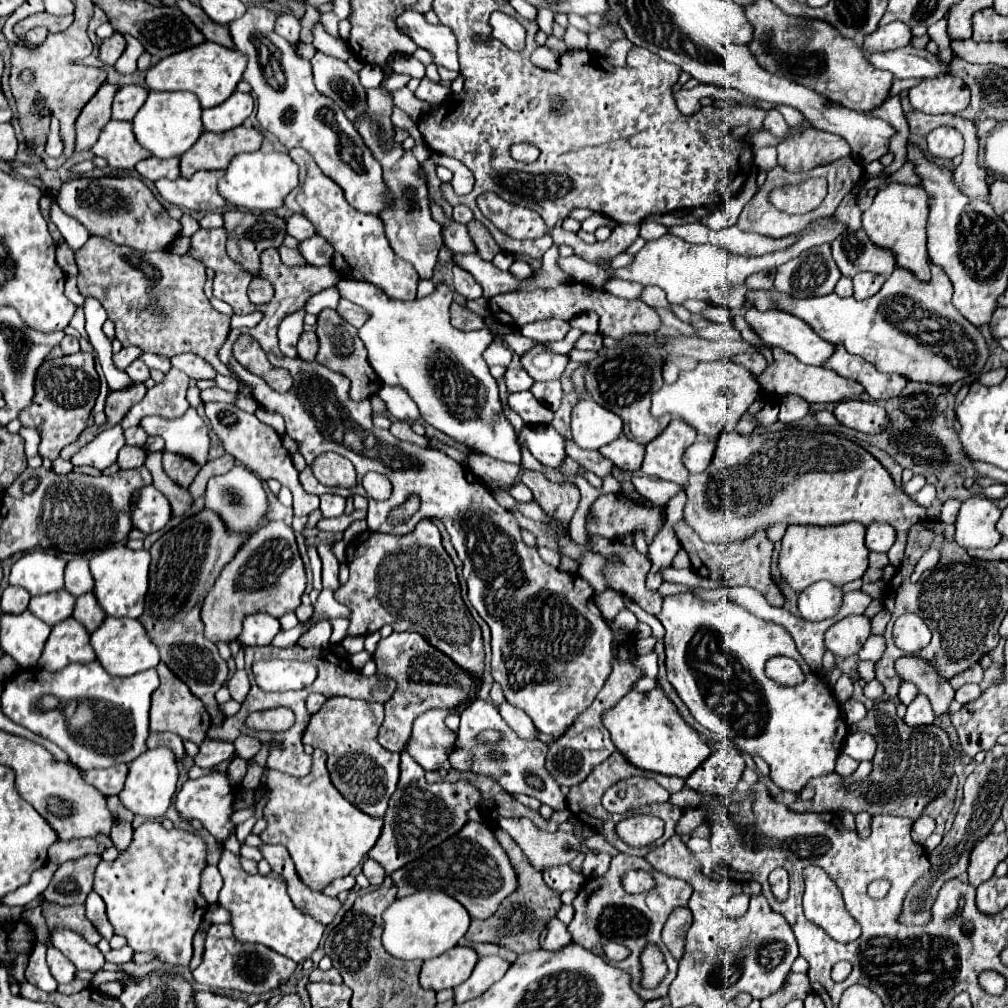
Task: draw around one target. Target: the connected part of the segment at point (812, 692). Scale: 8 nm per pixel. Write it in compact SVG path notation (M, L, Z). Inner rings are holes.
M692 593L664 597L658 619L666 629L664 649L668 681L674 685L680 699L702 727L718 735L718 739L736 743L740 751L750 753L752 757L760 755L770 765L770 779L784 791L798 793L808 783L808 779L834 771L836 757L842 749L844 737L848 735L848 725L842 721L836 697L826 685L820 683L820 677L810 671L808 663L798 653L792 637L784 627L758 619L738 605L724 607L718 603L700 601ZM772 655L786 655L798 661L806 675L804 683L796 687L782 687L768 679L764 675L764 663Z

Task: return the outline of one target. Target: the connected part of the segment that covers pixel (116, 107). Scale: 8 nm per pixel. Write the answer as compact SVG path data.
M124 85L116 91L114 103L112 103L112 119L118 121L130 121L138 109L144 105L148 97L148 89L140 85Z

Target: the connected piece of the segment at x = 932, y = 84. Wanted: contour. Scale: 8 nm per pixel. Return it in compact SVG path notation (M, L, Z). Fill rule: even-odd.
M940 75L912 87L910 103L922 113L960 113L970 103L970 91L960 77Z

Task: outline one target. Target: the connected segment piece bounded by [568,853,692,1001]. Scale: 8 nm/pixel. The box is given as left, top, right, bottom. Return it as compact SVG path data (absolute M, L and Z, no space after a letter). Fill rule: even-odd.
M616 855L610 863L610 871L604 875L604 877L598 877L598 879L590 879L584 883L584 887L580 889L578 897L574 899L574 919L572 923L568 925L568 933L572 935L572 941L596 955L602 955L602 947L610 941L614 943L620 943L624 947L630 949L630 955L620 961L620 969L626 971L628 975L632 975L632 989L634 993L644 999L644 1001L652 1001L652 999L662 999L668 995L668 987L670 983L674 981L676 977L676 971L678 971L678 961L672 957L667 947L662 943L662 929L670 917L670 913L676 909L676 907L686 907L688 905L688 899L692 895L692 887L686 883L686 881L680 881L680 879L674 879L674 877L666 877L662 873L658 873L646 859L642 857L630 857L630 855ZM628 871L646 871L652 875L654 879L654 887L650 891L644 891L644 893L628 893L622 885L622 875L628 873ZM646 943L656 943L662 951L664 957L666 957L666 965L668 965L668 975L664 979L664 983L656 989L642 989L640 987L640 979L642 979L642 973L640 973L640 951L644 949Z

